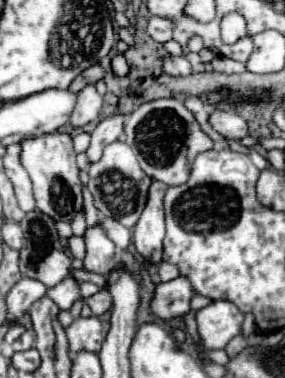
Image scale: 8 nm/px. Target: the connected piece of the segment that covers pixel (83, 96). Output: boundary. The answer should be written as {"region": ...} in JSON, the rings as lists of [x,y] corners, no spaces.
{"region":[[[86,85],[80,93],[78,93],[78,103],[74,107],[74,113],[70,117],[70,125],[74,127],[84,127],[90,121],[98,119],[102,109],[102,95],[96,91],[94,85]]]}

